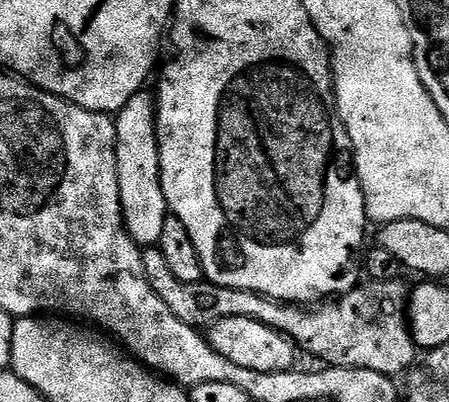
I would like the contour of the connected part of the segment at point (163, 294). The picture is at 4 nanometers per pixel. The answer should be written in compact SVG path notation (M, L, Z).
M145 247L143 253L146 282L150 282L150 290L154 290L154 294L158 294L162 302L166 302L166 307L173 312L174 318L186 322L186 326L191 328L207 330L218 320L250 318L287 336L301 353L309 352L310 355L317 356L321 365L374 370L393 378L399 377L399 372L406 371L418 355L406 315L410 288L409 285L404 285L403 279L394 282L364 282L331 302L308 307L286 304L270 300L267 296L259 296L256 292L223 288L207 282L187 284L174 278L159 247Z

